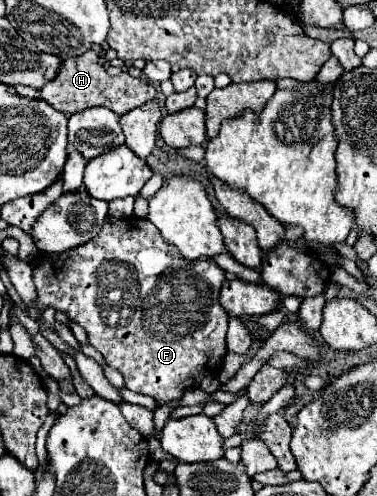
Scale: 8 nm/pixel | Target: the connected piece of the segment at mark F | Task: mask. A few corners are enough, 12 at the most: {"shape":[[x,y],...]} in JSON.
{"shape":[[149,220],[41,256],[37,306],[159,404],[217,376],[225,272]]}

